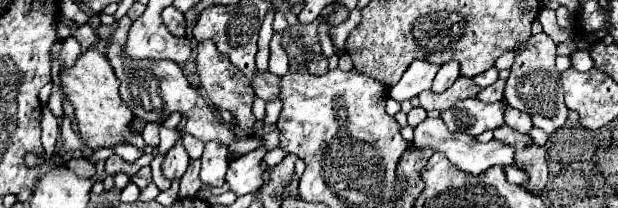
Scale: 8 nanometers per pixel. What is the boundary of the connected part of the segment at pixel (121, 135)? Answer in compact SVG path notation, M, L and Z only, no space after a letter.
M87 49L73 67L61 71L61 83L67 91L67 97L71 105L75 107L75 117L79 125L79 135L85 145L91 149L103 149L103 147L115 147L121 143L131 143L137 147L145 147L141 135L135 135L131 131L133 113L131 109L121 101L117 91L117 79L113 77L113 69L103 53L97 49Z

